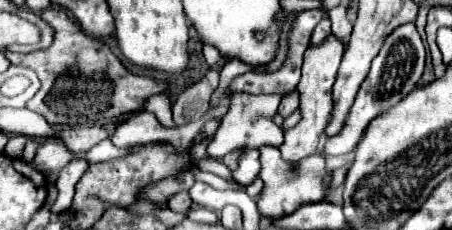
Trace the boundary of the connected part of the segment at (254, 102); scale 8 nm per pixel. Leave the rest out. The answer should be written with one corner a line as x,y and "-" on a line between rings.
232,94
228,114
222,118
222,126
214,134
212,142
208,144
208,154
212,158
222,158
224,154
248,146
248,148
260,148
264,144
272,144
278,148
284,142
284,132
272,122
272,116
276,114
280,106
282,96
280,94
264,94
264,96
252,96
252,94

